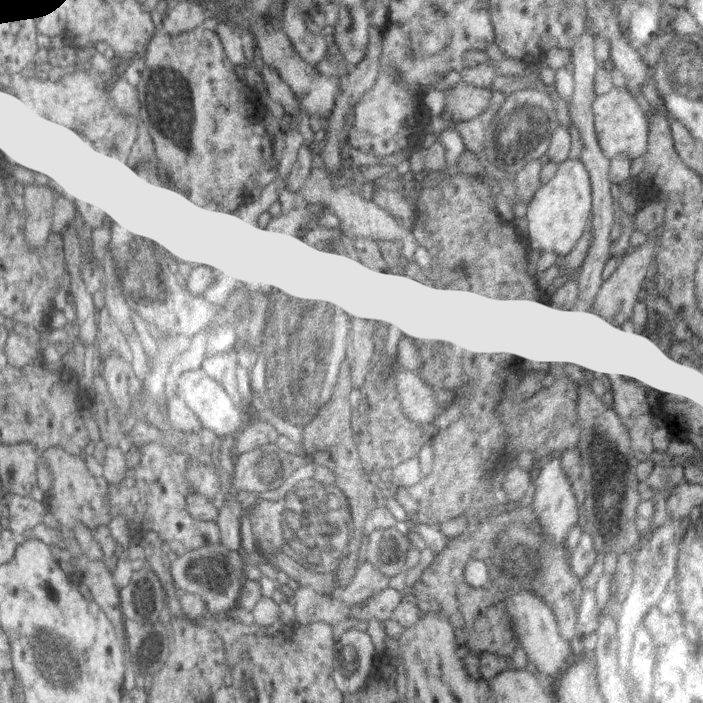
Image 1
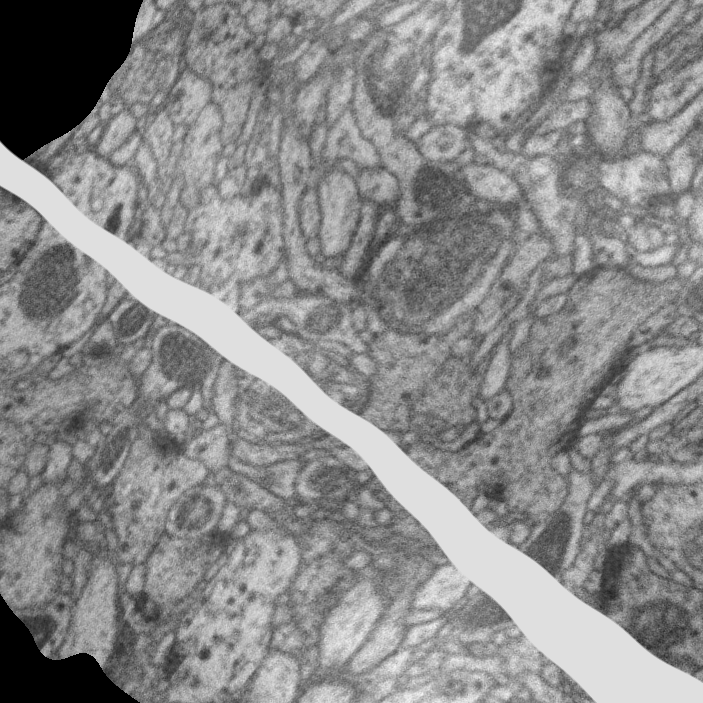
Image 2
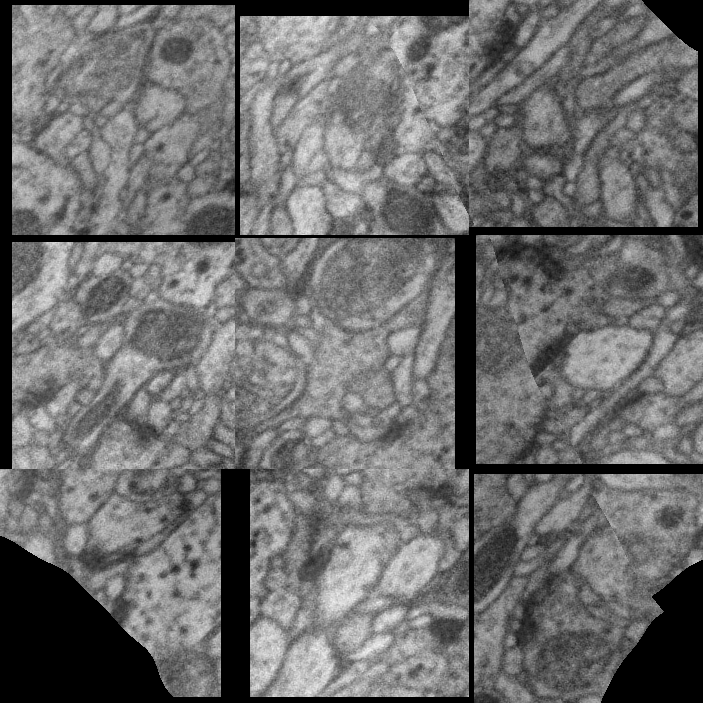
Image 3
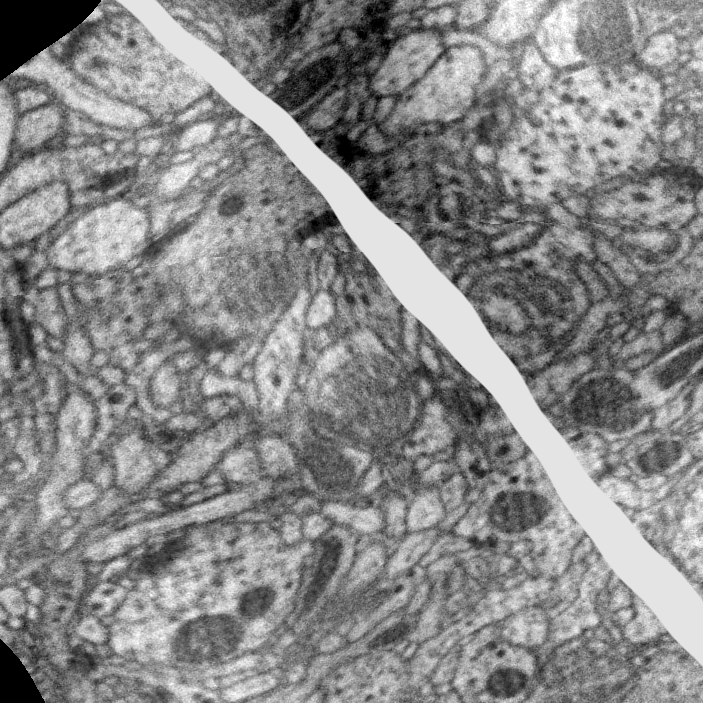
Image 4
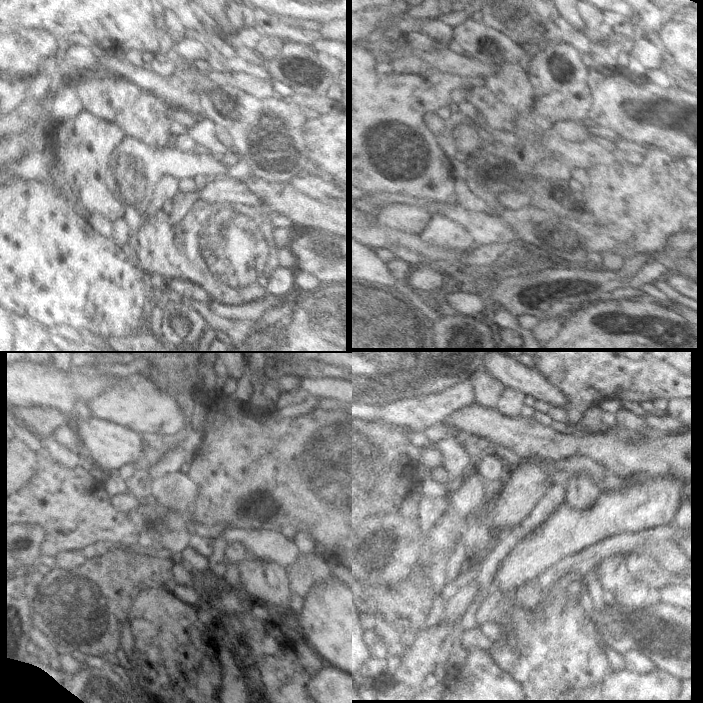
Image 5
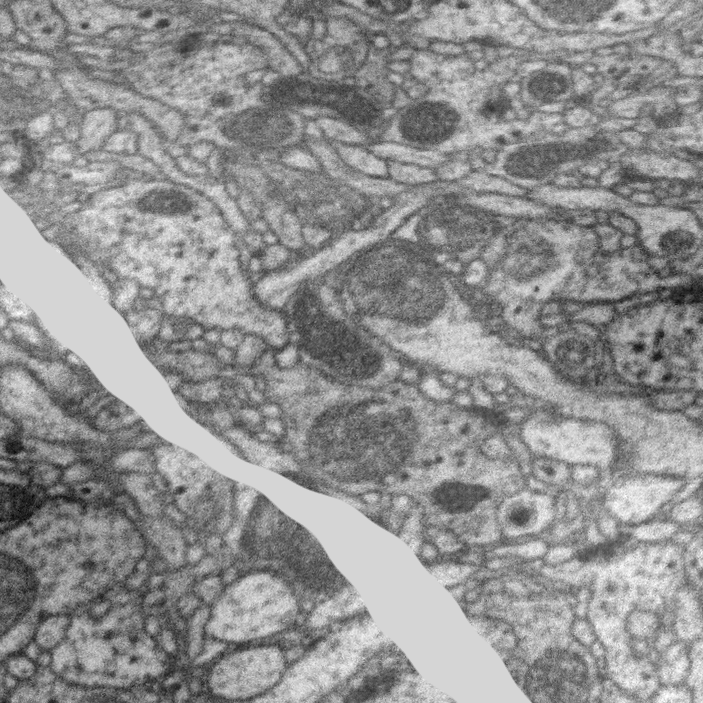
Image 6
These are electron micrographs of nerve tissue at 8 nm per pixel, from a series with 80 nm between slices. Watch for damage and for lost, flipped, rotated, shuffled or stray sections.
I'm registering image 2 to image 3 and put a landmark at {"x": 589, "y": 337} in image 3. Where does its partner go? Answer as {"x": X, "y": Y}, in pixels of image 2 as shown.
{"x": 653, "y": 353}

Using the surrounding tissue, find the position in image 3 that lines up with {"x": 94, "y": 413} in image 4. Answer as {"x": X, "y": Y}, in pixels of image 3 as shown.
{"x": 598, "y": 183}

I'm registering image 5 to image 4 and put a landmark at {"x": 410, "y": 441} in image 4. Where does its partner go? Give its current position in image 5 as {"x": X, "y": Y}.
{"x": 384, "y": 282}

